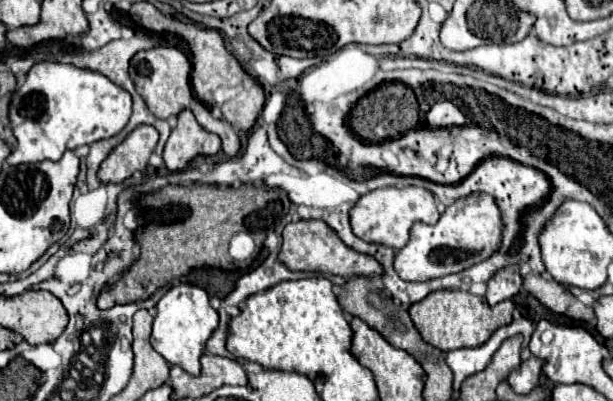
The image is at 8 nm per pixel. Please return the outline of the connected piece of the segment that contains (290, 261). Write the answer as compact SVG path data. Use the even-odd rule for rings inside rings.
M308 219L308 221L296 221L288 223L282 233L282 249L278 253L278 259L290 269L290 271L306 271L306 273L326 273L326 275L340 275L344 279L356 277L356 275L366 275L366 277L376 277L382 275L382 265L352 247L348 247L324 221Z

